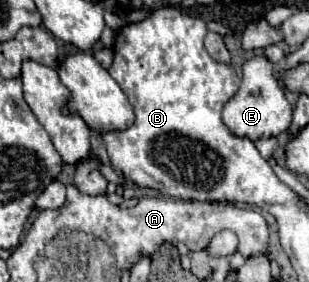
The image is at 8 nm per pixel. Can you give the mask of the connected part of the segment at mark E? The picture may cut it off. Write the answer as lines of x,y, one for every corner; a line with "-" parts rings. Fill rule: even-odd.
263,55
245,61
241,87
235,97
231,97
231,101
227,101
227,105
223,107
223,123
231,129
231,133
235,133
237,137
247,137
251,141
277,137
279,133
289,129
291,117
293,109
273,75
273,63

